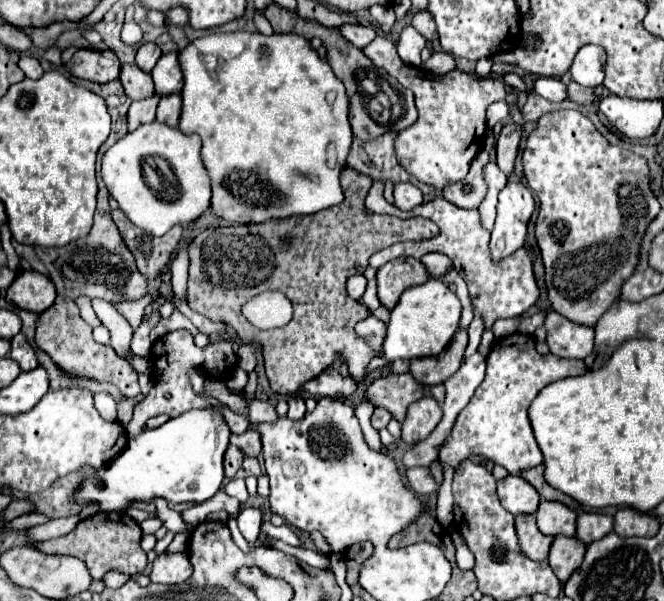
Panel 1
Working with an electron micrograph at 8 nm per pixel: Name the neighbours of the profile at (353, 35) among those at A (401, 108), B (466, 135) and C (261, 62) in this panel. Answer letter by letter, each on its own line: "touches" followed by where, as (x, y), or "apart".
A: touches (347, 39)
B: touches (370, 42)
C: apart

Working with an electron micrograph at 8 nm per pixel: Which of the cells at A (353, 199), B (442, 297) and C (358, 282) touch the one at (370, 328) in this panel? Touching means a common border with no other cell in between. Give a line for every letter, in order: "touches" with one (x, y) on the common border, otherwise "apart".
A: touches (362, 338)
B: touches (384, 339)
C: apart

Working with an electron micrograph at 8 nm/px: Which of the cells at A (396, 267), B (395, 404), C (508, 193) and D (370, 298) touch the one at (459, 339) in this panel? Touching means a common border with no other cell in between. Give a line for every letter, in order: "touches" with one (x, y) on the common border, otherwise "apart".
A: apart
B: touches (417, 381)
C: apart
D: apart

